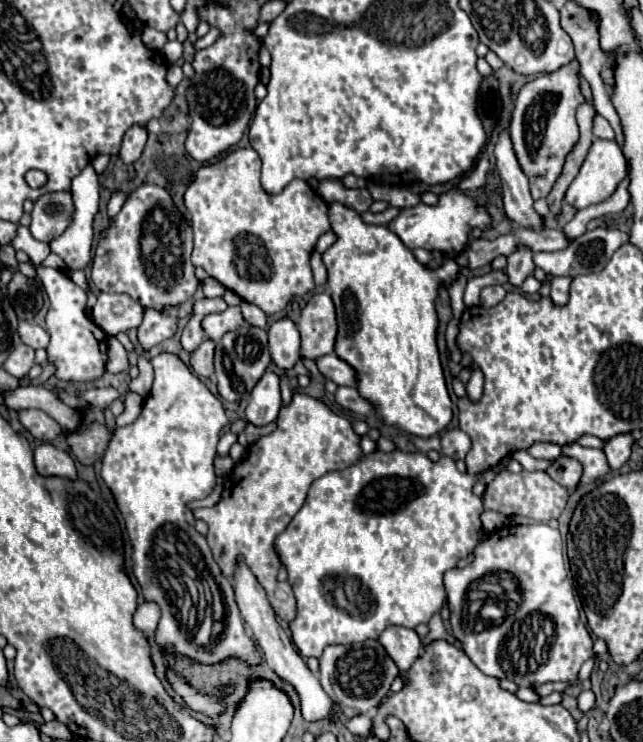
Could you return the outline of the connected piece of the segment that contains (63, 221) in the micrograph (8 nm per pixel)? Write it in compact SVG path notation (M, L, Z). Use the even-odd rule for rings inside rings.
M71 192L43 194L31 212L31 236L41 242L51 242L69 226L73 214Z

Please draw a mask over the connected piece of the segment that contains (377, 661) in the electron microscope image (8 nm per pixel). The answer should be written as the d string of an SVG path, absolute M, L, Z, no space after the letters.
M365 640L361 644L325 648L323 656L319 658L319 676L327 696L341 708L347 718L353 718L379 706L393 680L399 676L399 668L377 640Z

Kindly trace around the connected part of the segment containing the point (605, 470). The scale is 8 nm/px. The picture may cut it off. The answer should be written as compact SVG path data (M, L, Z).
M575 442L575 444L567 444L567 446L563 448L563 454L579 460L581 466L583 466L583 476L581 476L577 488L581 488L581 486L585 486L585 484L591 484L591 482L595 482L597 478L609 474L609 464L607 464L607 460L605 460L603 450L599 450L599 448L583 448L583 446L579 446L579 444Z

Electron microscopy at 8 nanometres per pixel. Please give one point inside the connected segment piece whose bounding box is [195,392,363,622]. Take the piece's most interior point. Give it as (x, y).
(266, 490)

